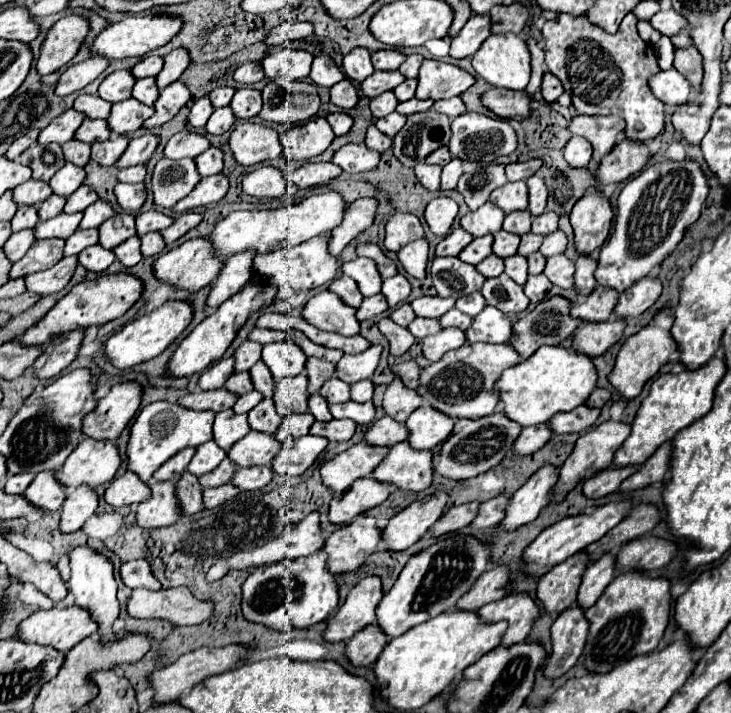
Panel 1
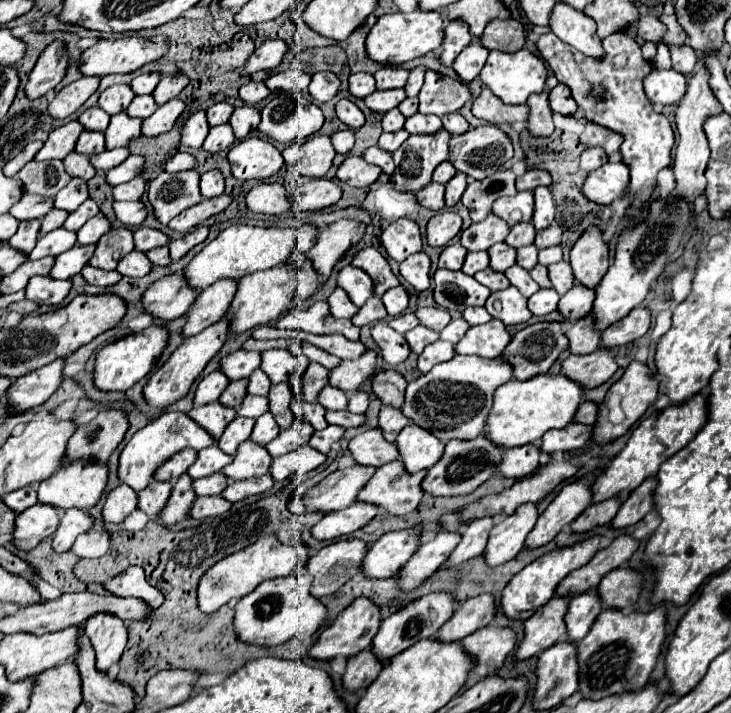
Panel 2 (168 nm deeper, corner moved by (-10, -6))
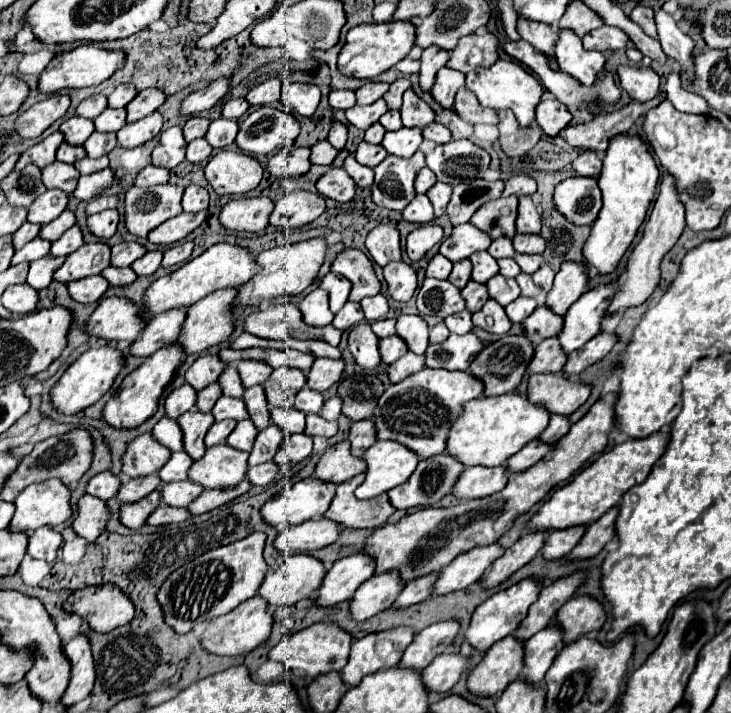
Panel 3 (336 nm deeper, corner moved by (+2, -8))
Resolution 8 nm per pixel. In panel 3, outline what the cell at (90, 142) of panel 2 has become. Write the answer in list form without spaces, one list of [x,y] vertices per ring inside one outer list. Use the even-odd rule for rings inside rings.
[[[62,143],[58,147],[58,153],[56,153],[56,159],[58,161],[64,161],[64,163],[76,163],[78,159],[84,159],[86,157],[86,151],[82,145],[68,145],[68,143]]]

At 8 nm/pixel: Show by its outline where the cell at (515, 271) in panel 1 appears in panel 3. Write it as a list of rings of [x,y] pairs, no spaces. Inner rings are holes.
[[[500,273],[494,275],[486,285],[488,285],[490,297],[496,299],[498,303],[502,303],[502,305],[508,305],[516,297],[520,297],[520,287],[518,287],[516,279],[508,279],[508,277],[500,275]]]

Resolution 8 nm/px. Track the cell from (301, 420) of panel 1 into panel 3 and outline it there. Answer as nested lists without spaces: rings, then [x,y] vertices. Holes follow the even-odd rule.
[[[276,423],[268,425],[264,431],[258,433],[254,449],[248,459],[248,465],[260,465],[260,463],[272,461],[284,439],[286,439],[286,433],[280,427],[276,427]]]

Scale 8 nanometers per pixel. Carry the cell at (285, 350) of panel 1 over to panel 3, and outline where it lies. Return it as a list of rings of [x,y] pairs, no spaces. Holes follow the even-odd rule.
[[[244,359],[244,361],[238,363],[238,371],[240,371],[240,377],[242,377],[242,385],[252,387],[252,385],[262,385],[270,377],[274,367],[270,367],[264,361]]]

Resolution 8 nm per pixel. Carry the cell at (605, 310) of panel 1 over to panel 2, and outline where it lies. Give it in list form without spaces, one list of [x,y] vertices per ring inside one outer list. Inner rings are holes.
[[[584,317],[578,321],[562,321],[564,335],[568,337],[568,351],[572,355],[588,355],[598,349],[600,333],[594,331],[592,317]]]

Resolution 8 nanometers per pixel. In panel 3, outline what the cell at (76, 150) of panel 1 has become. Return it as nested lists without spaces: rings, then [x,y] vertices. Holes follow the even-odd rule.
[[[54,161],[48,167],[42,169],[42,181],[48,189],[62,189],[66,193],[72,193],[76,189],[80,173],[76,171],[74,165]]]

